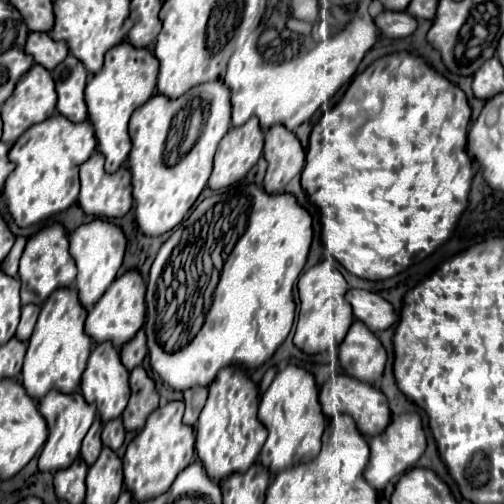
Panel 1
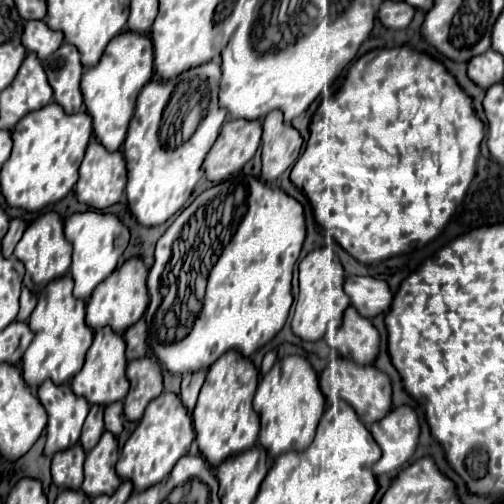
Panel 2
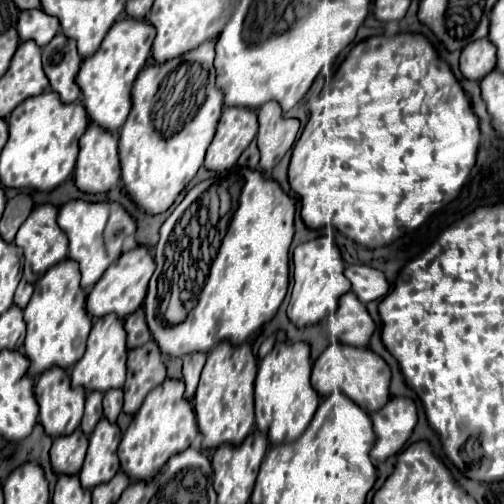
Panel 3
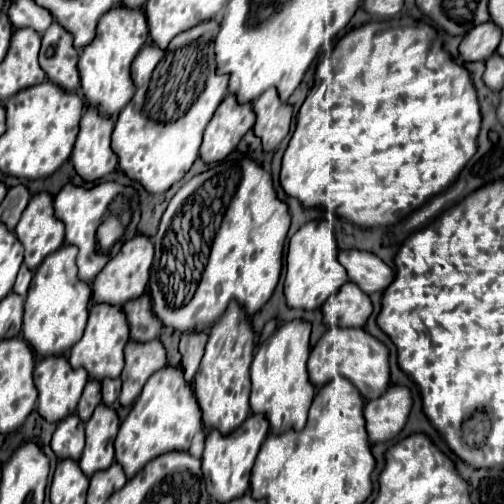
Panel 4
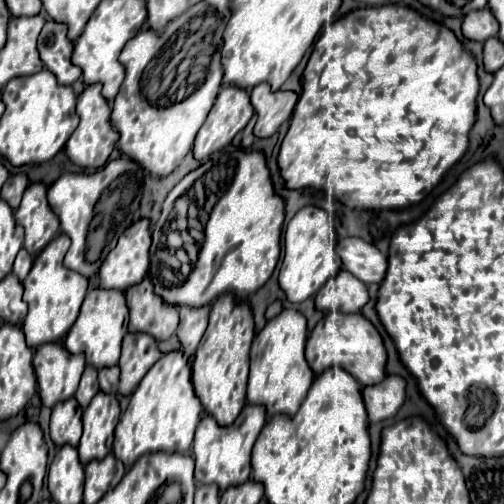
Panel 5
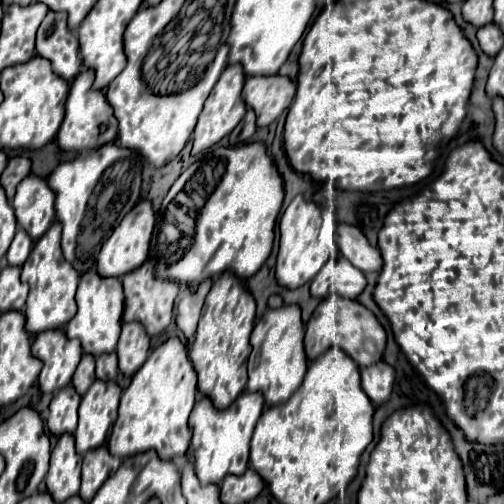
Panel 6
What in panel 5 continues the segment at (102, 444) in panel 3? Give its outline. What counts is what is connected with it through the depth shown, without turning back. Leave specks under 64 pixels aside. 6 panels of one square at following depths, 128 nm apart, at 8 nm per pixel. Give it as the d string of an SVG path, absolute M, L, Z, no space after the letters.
M98 392L82 414L84 434L78 444L82 464L88 464L88 460L102 460L110 452L108 440L114 434L118 418L120 406L116 396Z

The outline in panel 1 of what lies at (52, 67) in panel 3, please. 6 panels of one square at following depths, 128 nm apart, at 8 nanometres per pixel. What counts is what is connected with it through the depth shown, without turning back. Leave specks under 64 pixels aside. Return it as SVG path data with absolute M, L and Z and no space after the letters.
M72 54L52 70L52 78L56 82L58 106L56 110L72 122L88 120L88 110L84 102L84 86L88 82L88 72L84 64Z

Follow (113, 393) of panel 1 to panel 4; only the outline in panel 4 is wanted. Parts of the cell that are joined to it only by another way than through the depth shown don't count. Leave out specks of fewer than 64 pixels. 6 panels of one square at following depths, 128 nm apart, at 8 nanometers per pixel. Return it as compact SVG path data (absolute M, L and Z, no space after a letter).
M92 304L90 318L84 336L80 342L74 344L70 350L70 366L74 370L84 368L90 380L104 380L104 378L118 378L124 368L124 346L128 342L128 322L122 308L112 308L110 304Z

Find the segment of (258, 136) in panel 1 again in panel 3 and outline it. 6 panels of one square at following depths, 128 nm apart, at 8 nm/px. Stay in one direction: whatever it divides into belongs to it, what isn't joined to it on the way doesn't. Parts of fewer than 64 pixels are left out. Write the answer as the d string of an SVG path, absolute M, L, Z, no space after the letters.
M224 108L216 136L208 148L204 166L212 172L226 172L258 134L258 112L250 108Z

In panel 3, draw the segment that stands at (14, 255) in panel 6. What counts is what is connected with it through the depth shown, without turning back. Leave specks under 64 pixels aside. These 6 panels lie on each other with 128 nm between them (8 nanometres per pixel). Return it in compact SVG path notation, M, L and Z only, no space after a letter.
M20 280L18 290L16 290L16 296L14 296L14 304L24 310L26 304L30 302L30 298L32 298L32 292L34 292L34 286L30 282L26 282L26 280Z

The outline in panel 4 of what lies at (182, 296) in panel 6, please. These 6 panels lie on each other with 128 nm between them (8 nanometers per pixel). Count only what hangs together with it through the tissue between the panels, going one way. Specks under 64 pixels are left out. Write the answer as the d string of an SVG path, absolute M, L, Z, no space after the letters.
M182 334L180 338L180 354L182 354L182 370L184 370L184 378L188 384L192 384L194 374L200 366L202 354L204 354L204 346L206 346L208 336L202 334Z

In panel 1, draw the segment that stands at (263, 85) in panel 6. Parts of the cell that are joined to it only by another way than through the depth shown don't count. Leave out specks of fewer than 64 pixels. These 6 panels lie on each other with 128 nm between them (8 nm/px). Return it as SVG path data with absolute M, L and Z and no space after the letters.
M276 124L264 136L264 158L268 162L264 188L270 194L278 194L294 176L300 176L306 152L292 132Z

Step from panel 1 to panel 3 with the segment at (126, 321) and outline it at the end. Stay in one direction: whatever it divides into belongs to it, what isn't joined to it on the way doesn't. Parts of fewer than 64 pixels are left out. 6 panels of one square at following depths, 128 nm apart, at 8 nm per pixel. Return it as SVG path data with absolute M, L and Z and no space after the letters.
M138 246L138 248L122 254L108 268L108 272L104 272L104 276L96 282L96 286L90 290L88 300L86 300L88 314L94 318L102 318L106 314L116 314L120 320L124 320L126 316L136 312L144 302L144 296L148 290L148 280L154 274L154 268L156 268L156 264L154 264L148 248L144 248L144 246Z

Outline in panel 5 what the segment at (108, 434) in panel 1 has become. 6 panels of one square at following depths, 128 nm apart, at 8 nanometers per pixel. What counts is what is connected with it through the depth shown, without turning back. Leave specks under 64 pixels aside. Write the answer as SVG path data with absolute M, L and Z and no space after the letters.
M118 366L98 370L100 390L102 390L102 392L106 392L106 394L114 394L114 392L118 390L118 376L120 376L120 368L118 368Z

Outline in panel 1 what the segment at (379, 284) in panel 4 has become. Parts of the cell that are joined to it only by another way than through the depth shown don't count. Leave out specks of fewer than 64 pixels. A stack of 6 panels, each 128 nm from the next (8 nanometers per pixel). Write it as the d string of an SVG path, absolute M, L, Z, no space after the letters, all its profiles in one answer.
M348 290L346 294L348 304L352 306L354 318L368 326L374 334L388 330L390 326L396 326L398 316L390 302L386 302L382 296L366 290Z

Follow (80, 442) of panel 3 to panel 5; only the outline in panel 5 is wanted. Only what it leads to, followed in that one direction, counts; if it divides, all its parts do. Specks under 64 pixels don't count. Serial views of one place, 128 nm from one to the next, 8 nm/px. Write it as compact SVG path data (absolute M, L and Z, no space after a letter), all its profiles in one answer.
M74 398L60 402L52 410L52 420L50 420L50 438L58 448L62 444L76 446L80 436L82 436L82 408L76 404Z

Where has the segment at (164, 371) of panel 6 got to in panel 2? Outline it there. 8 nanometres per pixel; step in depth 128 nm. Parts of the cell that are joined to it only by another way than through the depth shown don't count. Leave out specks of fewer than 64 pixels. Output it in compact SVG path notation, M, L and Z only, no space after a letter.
M164 392L148 404L146 414L140 420L138 428L126 440L120 460L116 464L116 472L120 478L130 480L136 492L148 490L170 474L174 464L190 452L192 442L194 442L194 428L188 410L184 408L184 404L176 394Z

